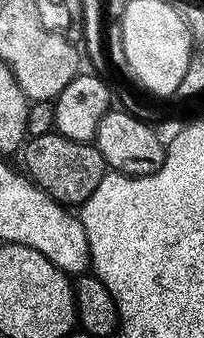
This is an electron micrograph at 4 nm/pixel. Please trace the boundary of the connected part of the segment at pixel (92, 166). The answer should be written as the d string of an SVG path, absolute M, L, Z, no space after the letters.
M57 130L30 136L21 149L26 163L24 172L31 180L65 206L80 206L94 193L108 171L100 150L93 144L81 144L64 138Z

